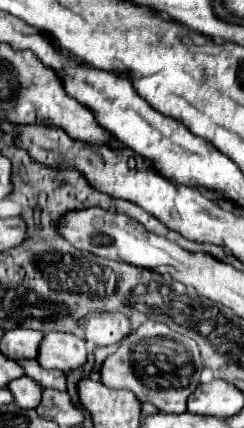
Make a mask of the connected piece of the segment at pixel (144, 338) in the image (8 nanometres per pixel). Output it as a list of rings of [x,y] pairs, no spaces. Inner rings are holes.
[[[148,320],[130,332],[120,348],[100,366],[100,382],[108,388],[132,390],[140,402],[152,402],[160,412],[184,412],[186,398],[198,388],[202,358],[194,340],[170,330],[166,324]]]

